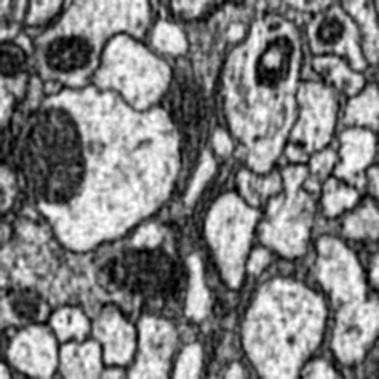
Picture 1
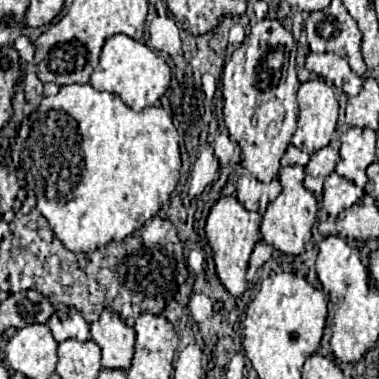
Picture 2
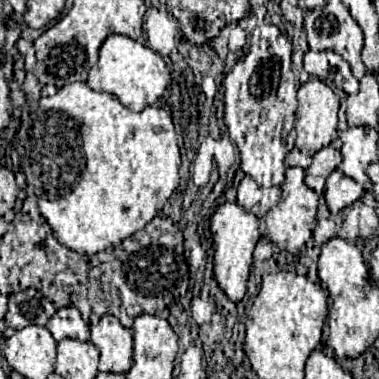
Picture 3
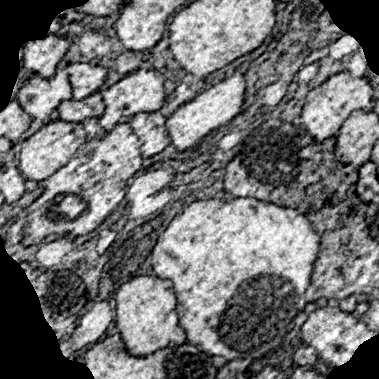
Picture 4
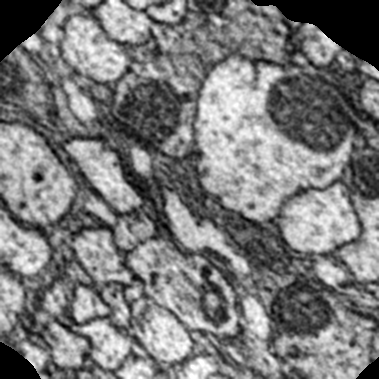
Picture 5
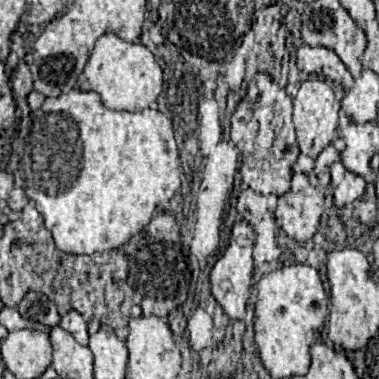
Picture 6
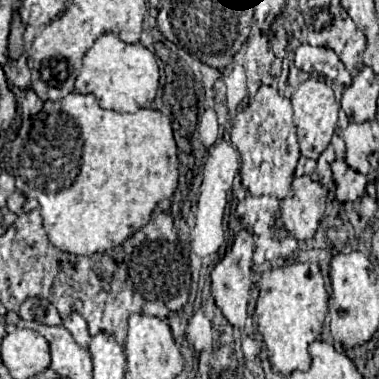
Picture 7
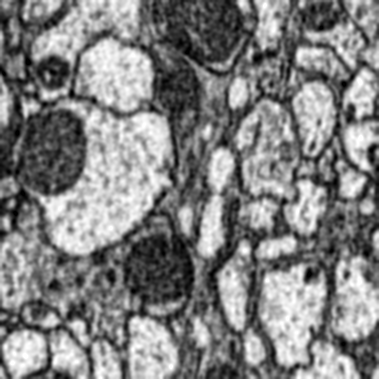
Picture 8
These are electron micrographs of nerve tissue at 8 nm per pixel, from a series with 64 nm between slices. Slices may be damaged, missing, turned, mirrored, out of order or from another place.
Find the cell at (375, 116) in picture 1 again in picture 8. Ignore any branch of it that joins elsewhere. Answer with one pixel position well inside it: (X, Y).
(360, 97)

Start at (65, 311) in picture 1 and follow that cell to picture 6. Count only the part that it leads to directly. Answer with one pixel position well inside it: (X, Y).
(77, 326)

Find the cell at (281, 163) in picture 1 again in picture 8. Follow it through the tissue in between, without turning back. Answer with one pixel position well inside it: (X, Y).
(308, 168)

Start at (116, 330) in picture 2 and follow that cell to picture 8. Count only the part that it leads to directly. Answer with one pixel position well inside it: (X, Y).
(107, 369)

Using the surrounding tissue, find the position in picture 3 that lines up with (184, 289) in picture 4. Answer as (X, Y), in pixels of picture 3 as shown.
(121, 117)

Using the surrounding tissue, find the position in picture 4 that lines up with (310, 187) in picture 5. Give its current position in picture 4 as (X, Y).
(183, 310)

